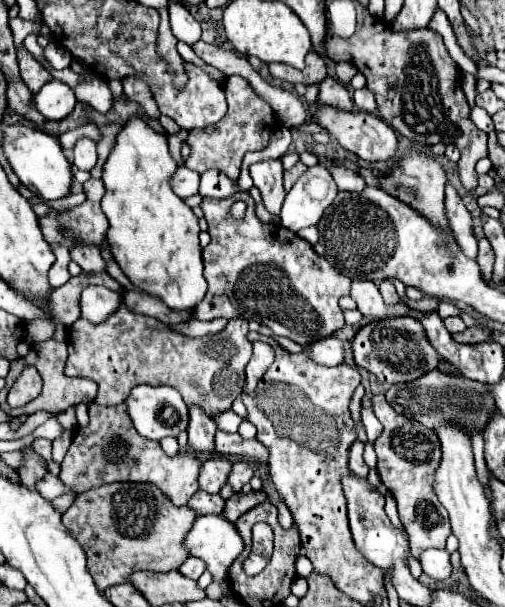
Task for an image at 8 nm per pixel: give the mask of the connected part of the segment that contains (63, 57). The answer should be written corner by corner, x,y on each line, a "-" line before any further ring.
52,39
44,49
44,55
53,67
69,67
72,55
69,51
59,47

